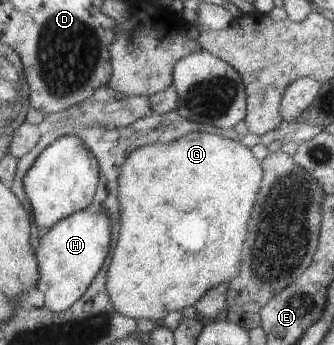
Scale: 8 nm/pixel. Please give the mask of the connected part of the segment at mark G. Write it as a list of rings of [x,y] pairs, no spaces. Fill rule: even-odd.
[[[203,131],[190,132],[169,144],[148,144],[139,147],[129,155],[126,163],[122,166],[119,177],[123,230],[121,230],[117,248],[113,252],[113,262],[111,262],[111,268],[109,268],[107,285],[107,290],[118,313],[135,320],[148,318],[158,325],[161,324],[161,321],[169,312],[173,312],[173,310],[181,312],[187,306],[193,307],[197,301],[200,301],[205,296],[208,290],[221,283],[231,282],[241,272],[242,250],[244,249],[245,236],[247,236],[247,226],[249,226],[251,212],[253,212],[255,200],[257,200],[264,181],[262,162],[263,160],[257,158],[253,154],[253,150],[242,142],[218,134],[204,133]]]

